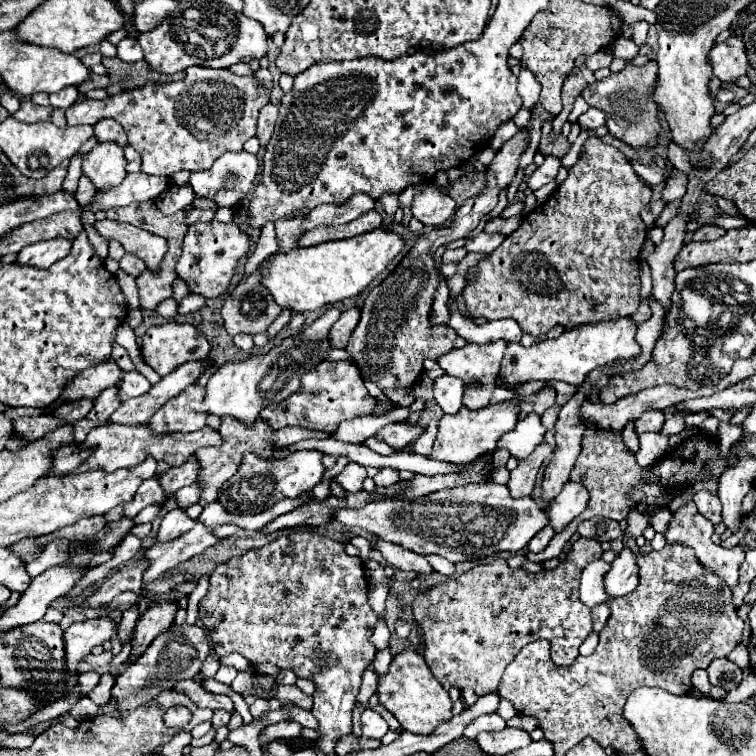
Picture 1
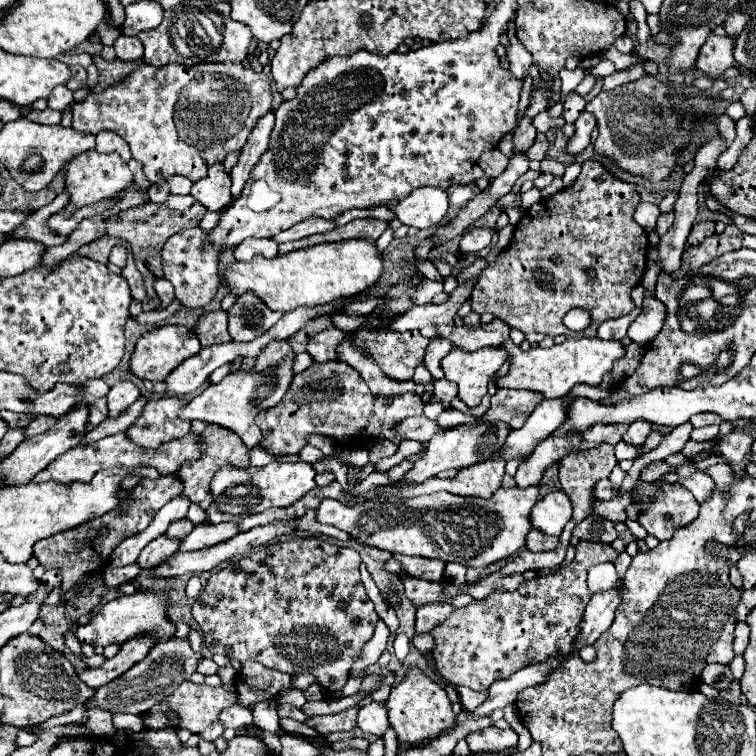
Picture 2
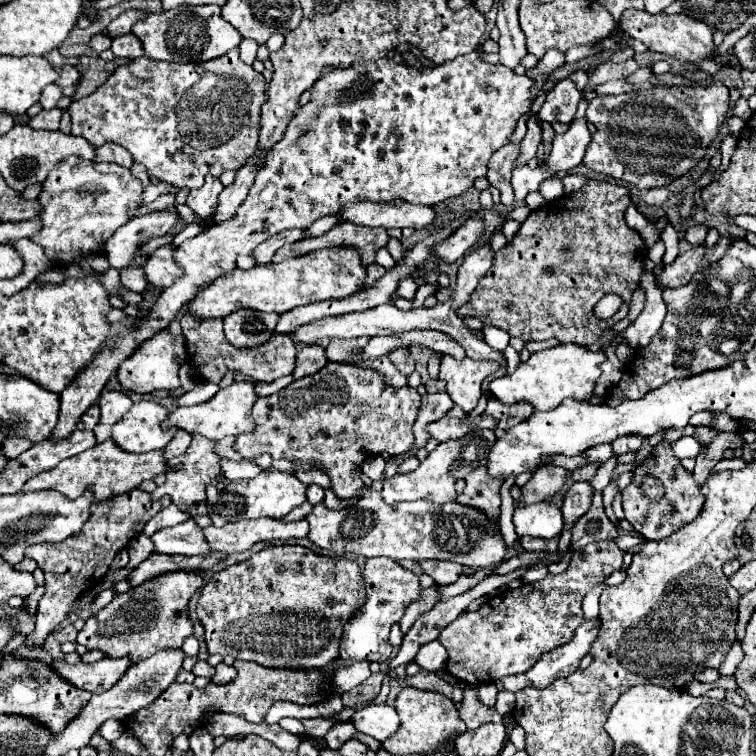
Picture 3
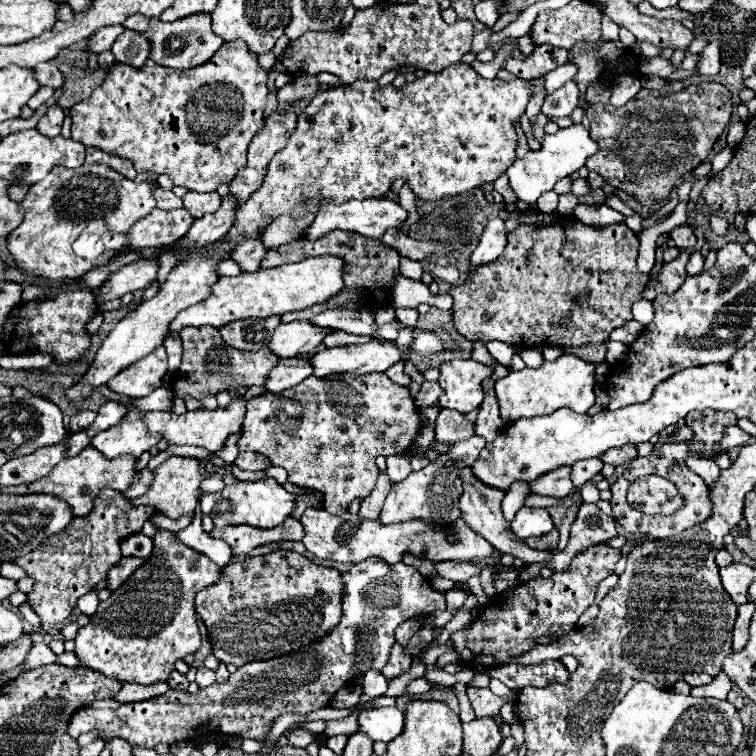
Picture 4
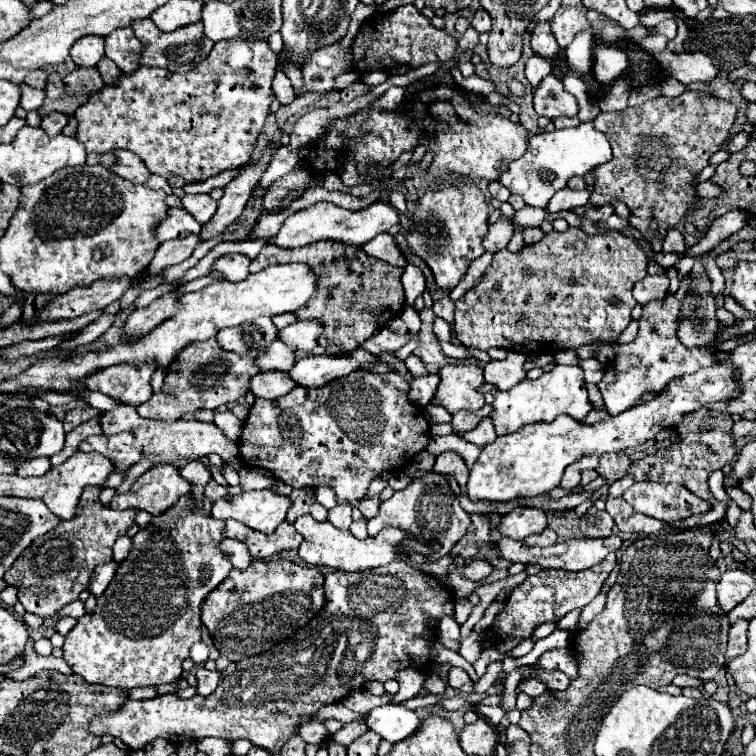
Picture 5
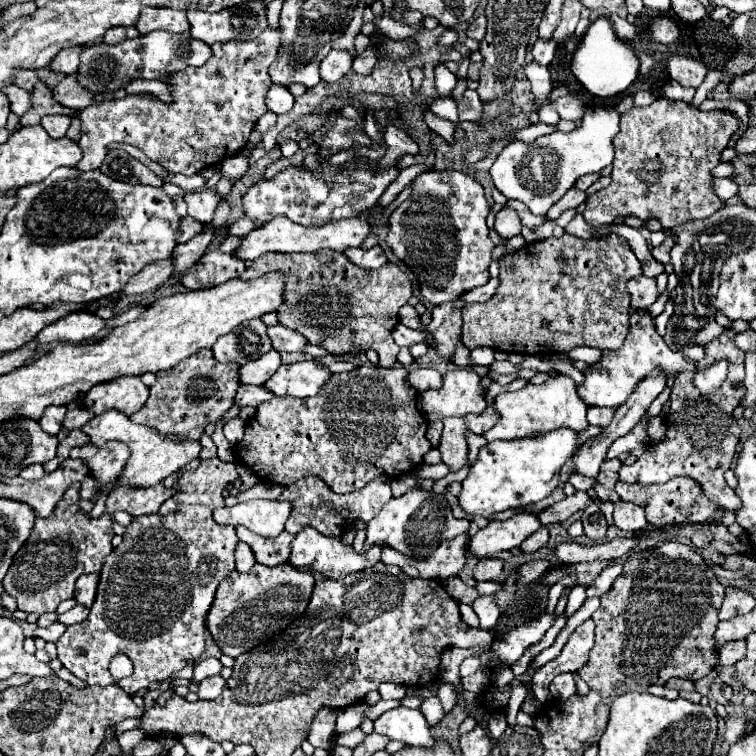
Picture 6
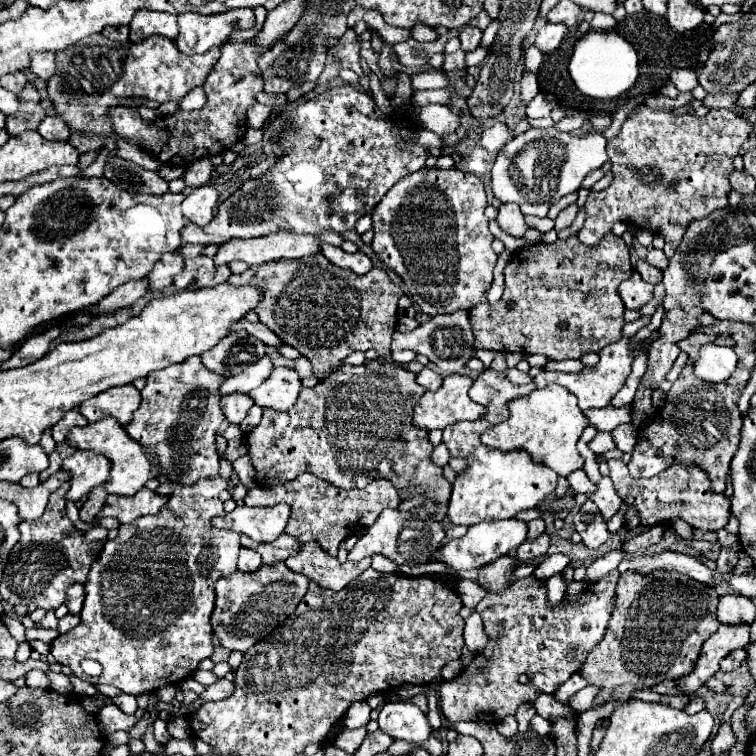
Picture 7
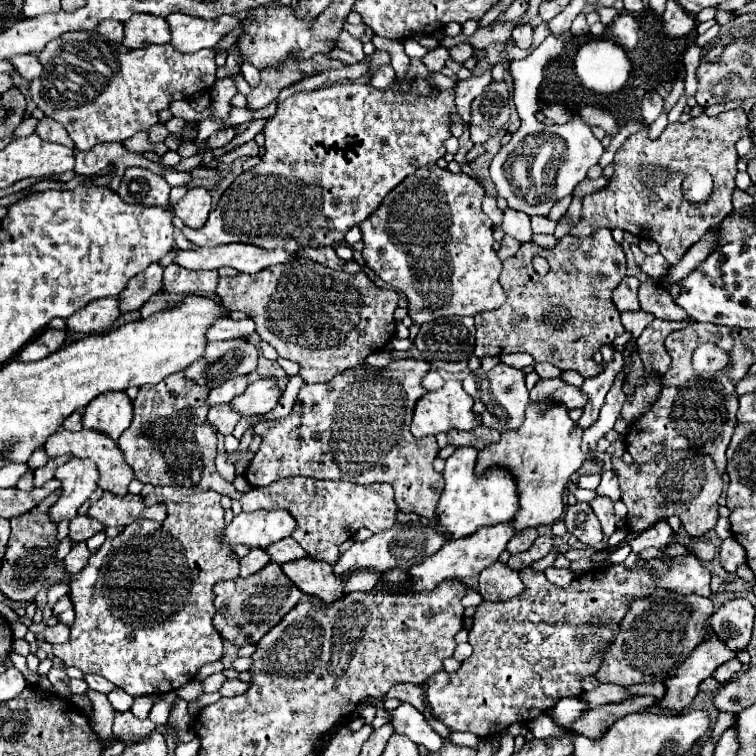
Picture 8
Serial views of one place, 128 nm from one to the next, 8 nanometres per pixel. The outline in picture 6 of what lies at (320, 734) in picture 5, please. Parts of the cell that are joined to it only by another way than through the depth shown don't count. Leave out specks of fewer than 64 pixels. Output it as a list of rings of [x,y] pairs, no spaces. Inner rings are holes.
[[[322,708],[314,722],[312,722],[312,730],[308,734],[308,742],[314,748],[324,748],[324,750],[332,750],[332,734],[334,734],[334,726],[336,726],[336,710],[332,708]]]

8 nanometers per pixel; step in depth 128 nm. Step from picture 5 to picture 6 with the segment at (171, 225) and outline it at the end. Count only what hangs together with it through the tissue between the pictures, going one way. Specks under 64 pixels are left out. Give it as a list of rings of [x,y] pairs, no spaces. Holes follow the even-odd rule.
[[[182,218],[180,222],[180,234],[178,234],[178,242],[186,242],[190,238],[194,238],[196,234],[200,234],[204,230],[204,224],[200,224],[198,220],[194,218]]]

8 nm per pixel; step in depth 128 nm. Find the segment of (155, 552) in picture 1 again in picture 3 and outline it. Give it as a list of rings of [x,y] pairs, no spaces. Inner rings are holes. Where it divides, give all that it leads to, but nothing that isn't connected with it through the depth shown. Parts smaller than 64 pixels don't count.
[[[260,518],[260,520],[242,520],[242,522],[226,524],[222,528],[216,528],[216,526],[204,528],[204,536],[210,548],[226,552],[226,554],[244,552],[252,548],[252,544],[262,542],[262,540],[306,538],[306,534],[308,534],[306,520],[284,524],[282,520]]]

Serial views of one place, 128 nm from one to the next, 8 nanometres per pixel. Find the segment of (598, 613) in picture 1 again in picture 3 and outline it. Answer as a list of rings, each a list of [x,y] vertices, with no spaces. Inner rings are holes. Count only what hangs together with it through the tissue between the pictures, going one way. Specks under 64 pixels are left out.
[[[584,620],[582,626],[576,630],[572,642],[556,648],[554,652],[544,654],[534,664],[534,668],[530,668],[528,672],[520,674],[520,676],[506,676],[504,680],[494,680],[498,690],[504,688],[504,690],[518,692],[518,690],[528,688],[528,686],[546,688],[556,678],[570,676],[578,668],[582,656],[588,654],[590,644],[596,638],[598,630],[600,630],[600,620],[592,620],[592,622]]]

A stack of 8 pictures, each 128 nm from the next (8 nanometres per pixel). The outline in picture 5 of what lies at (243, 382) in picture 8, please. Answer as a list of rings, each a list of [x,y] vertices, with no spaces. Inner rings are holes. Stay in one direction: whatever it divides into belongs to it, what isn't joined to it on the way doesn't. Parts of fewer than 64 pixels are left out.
[[[274,340],[268,346],[268,350],[256,358],[256,366],[260,368],[260,372],[270,372],[270,370],[284,372],[292,368],[292,364],[294,364],[294,350],[280,340]]]

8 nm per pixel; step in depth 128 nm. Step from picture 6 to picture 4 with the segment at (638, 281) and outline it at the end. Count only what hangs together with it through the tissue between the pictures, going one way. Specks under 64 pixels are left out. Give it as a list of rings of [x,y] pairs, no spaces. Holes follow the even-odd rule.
[[[680,252],[680,256],[676,260],[666,262],[662,266],[662,270],[658,272],[658,276],[652,278],[646,284],[646,288],[642,292],[642,298],[644,300],[654,300],[658,294],[672,294],[672,292],[676,292],[682,286],[682,282],[686,280],[684,268],[686,268],[688,256],[690,256],[688,252]]]

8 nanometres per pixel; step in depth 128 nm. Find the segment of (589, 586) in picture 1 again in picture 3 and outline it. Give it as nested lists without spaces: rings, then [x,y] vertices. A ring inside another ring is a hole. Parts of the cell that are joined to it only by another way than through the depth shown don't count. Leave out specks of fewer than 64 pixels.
[[[600,582],[592,592],[588,592],[582,600],[582,610],[584,610],[584,620],[594,620],[598,618],[598,598],[604,592],[604,582]]]

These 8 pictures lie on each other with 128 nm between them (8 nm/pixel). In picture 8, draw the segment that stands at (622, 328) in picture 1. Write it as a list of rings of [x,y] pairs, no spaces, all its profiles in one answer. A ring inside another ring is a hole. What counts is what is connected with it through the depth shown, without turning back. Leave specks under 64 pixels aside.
[[[530,402],[524,424],[514,432],[504,432],[498,444],[490,444],[478,454],[476,476],[482,476],[492,466],[502,466],[510,470],[516,480],[520,510],[512,518],[514,532],[548,526],[560,520],[560,516],[564,514],[564,488],[568,486],[570,476],[584,464],[580,440],[582,430],[576,426],[576,422],[570,420],[564,406],[554,404],[546,412],[540,412],[538,404]]]

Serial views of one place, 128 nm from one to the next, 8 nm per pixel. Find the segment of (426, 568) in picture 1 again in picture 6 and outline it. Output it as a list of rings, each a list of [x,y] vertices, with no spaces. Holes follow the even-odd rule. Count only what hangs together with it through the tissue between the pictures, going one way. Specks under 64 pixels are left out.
[[[482,558],[476,568],[474,568],[474,578],[478,582],[490,582],[490,580],[498,580],[504,568],[504,560],[500,558]]]

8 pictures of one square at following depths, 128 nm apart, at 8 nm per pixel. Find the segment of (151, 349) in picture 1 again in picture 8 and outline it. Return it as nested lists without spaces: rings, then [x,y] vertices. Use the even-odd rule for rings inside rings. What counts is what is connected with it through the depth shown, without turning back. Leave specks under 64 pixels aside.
[[[110,392],[92,400],[82,416],[82,426],[86,430],[100,430],[118,442],[120,434],[132,422],[132,400],[124,392]]]

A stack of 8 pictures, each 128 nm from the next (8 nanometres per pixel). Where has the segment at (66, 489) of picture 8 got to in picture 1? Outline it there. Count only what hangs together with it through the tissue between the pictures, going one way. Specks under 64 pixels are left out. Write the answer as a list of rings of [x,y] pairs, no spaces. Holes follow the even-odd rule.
[[[188,386],[184,392],[168,400],[148,422],[148,428],[154,434],[174,434],[174,432],[192,432],[206,426],[206,414],[192,410],[194,404],[204,400],[202,386]]]

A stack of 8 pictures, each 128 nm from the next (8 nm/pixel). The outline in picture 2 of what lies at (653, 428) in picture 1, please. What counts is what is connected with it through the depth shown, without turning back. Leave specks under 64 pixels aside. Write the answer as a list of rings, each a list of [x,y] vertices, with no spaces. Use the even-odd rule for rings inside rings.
[[[638,420],[638,422],[634,422],[634,424],[628,426],[628,430],[622,436],[622,442],[632,444],[632,446],[642,446],[644,440],[646,440],[646,436],[650,434],[650,430],[652,430],[652,424],[648,424],[644,420]]]

